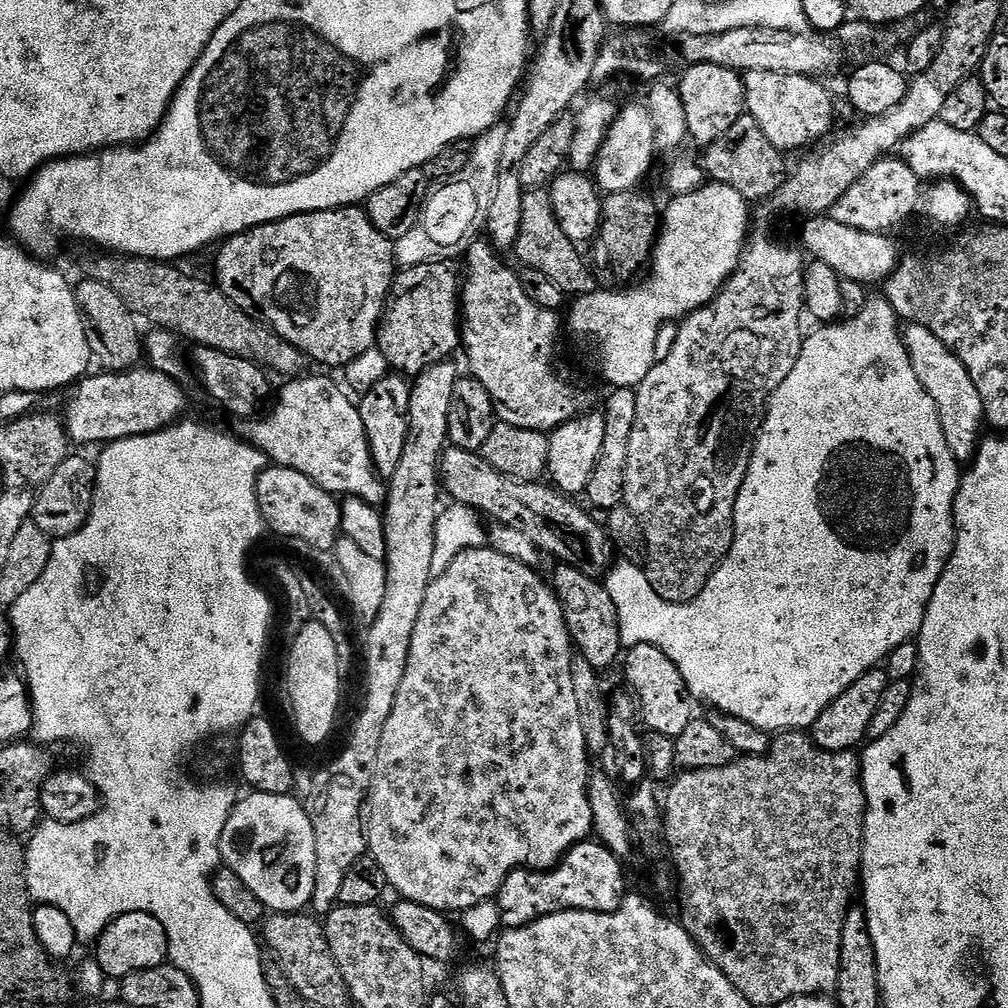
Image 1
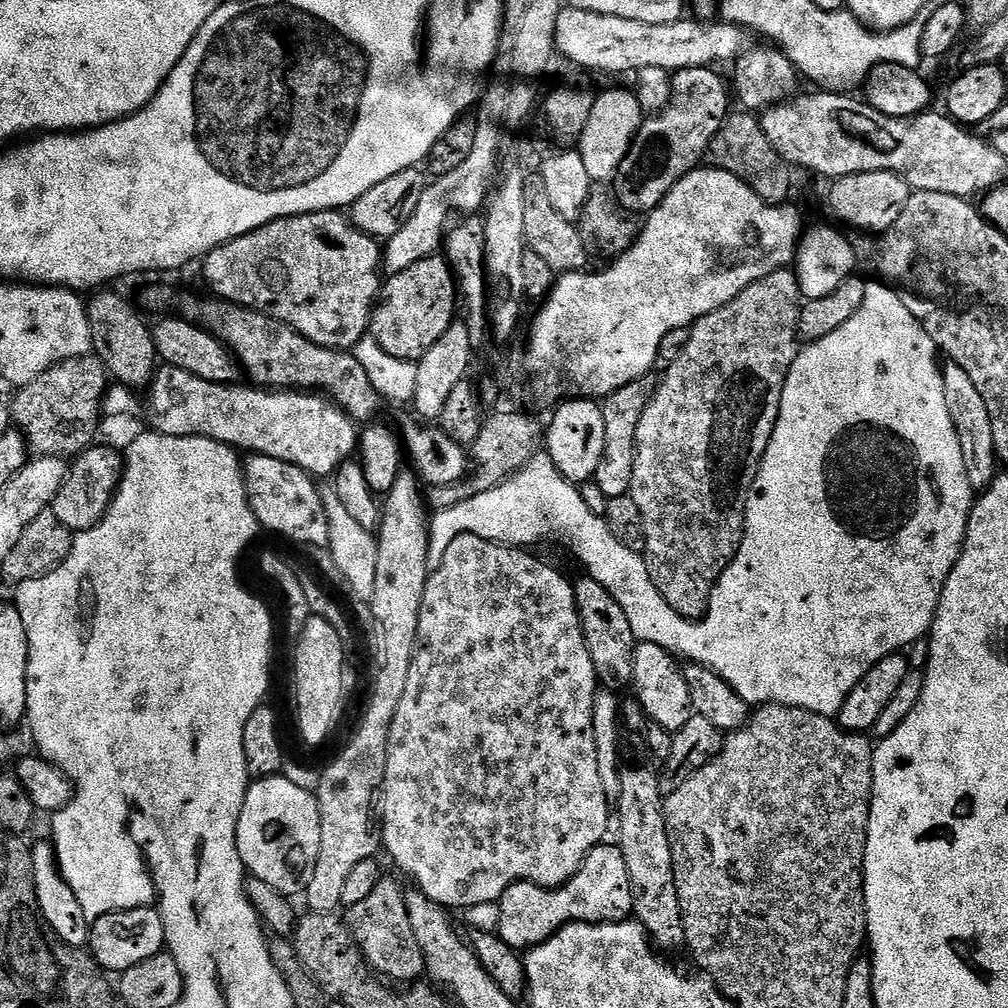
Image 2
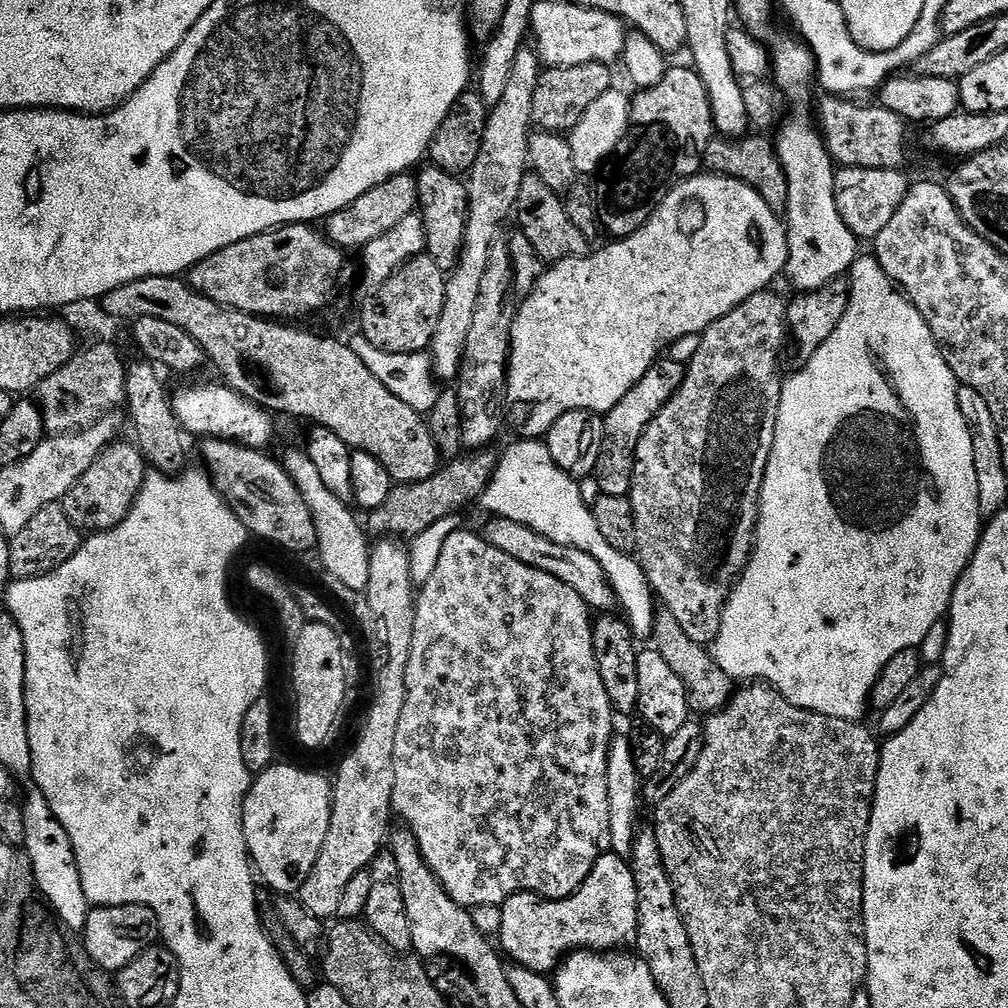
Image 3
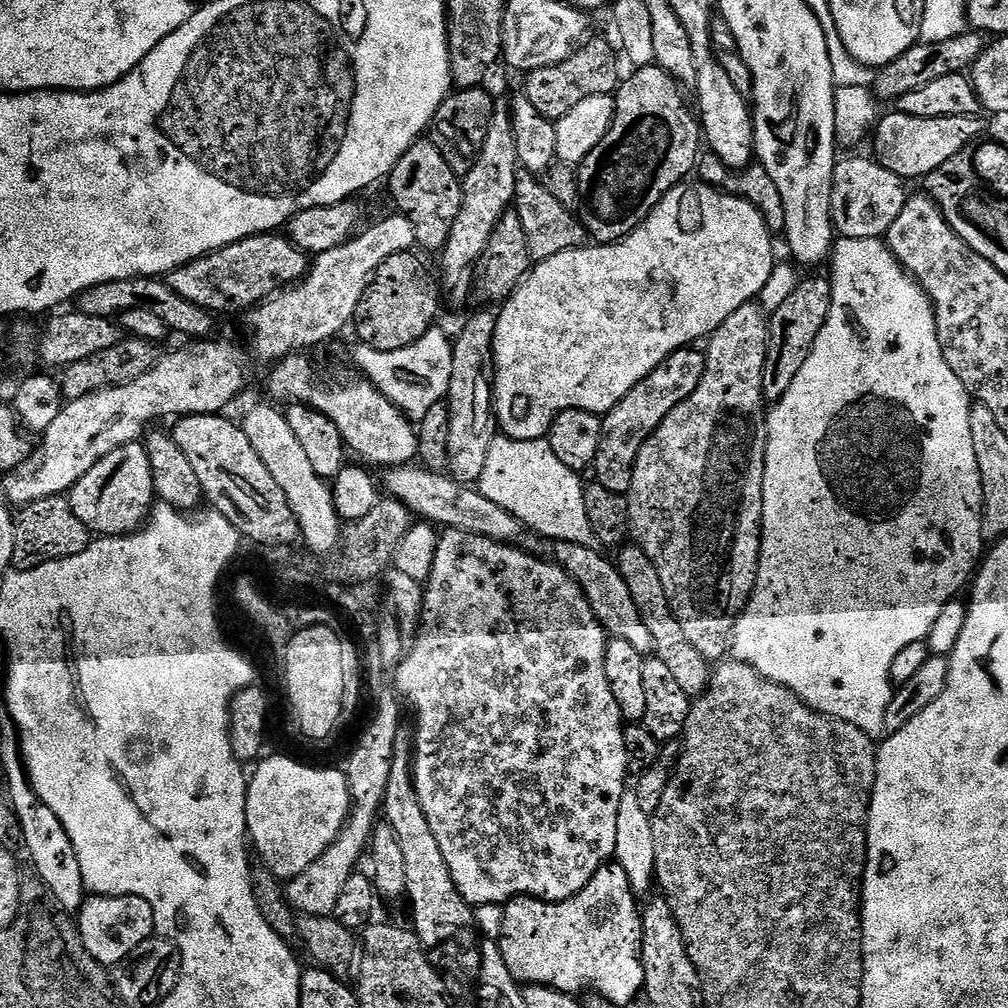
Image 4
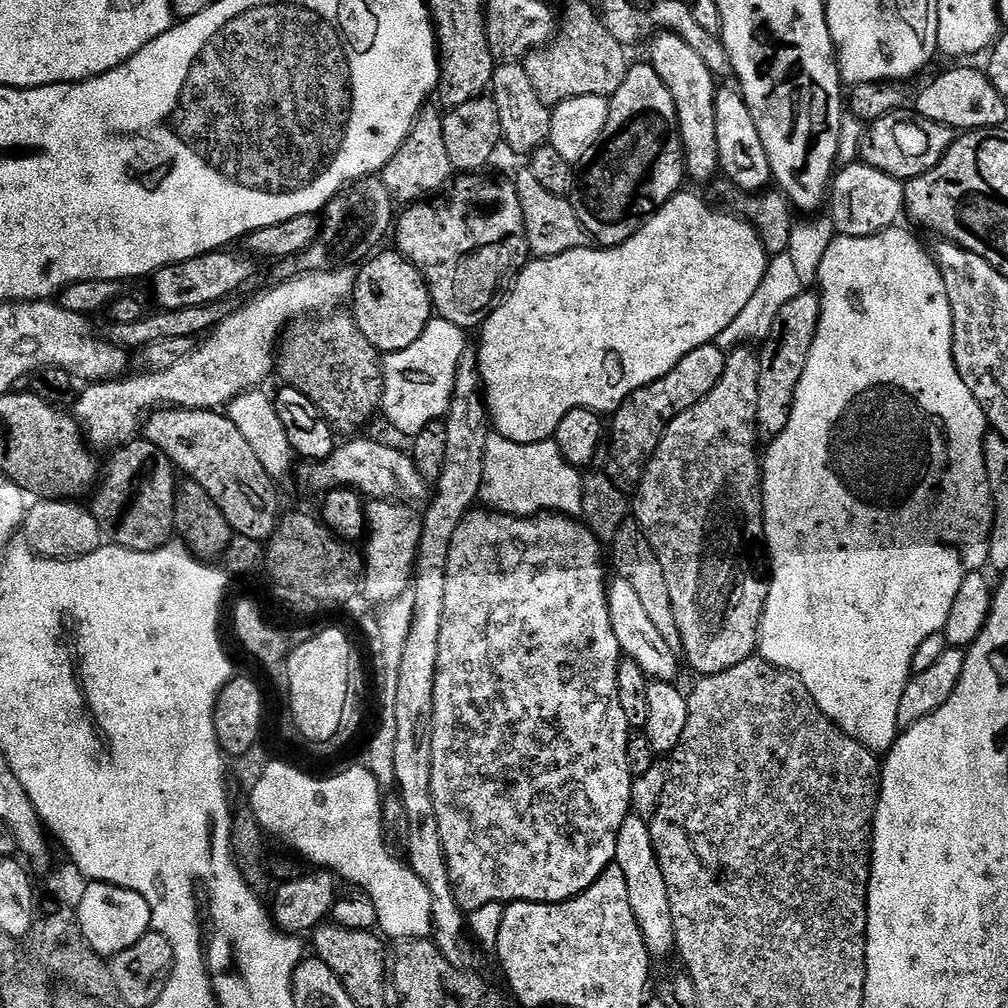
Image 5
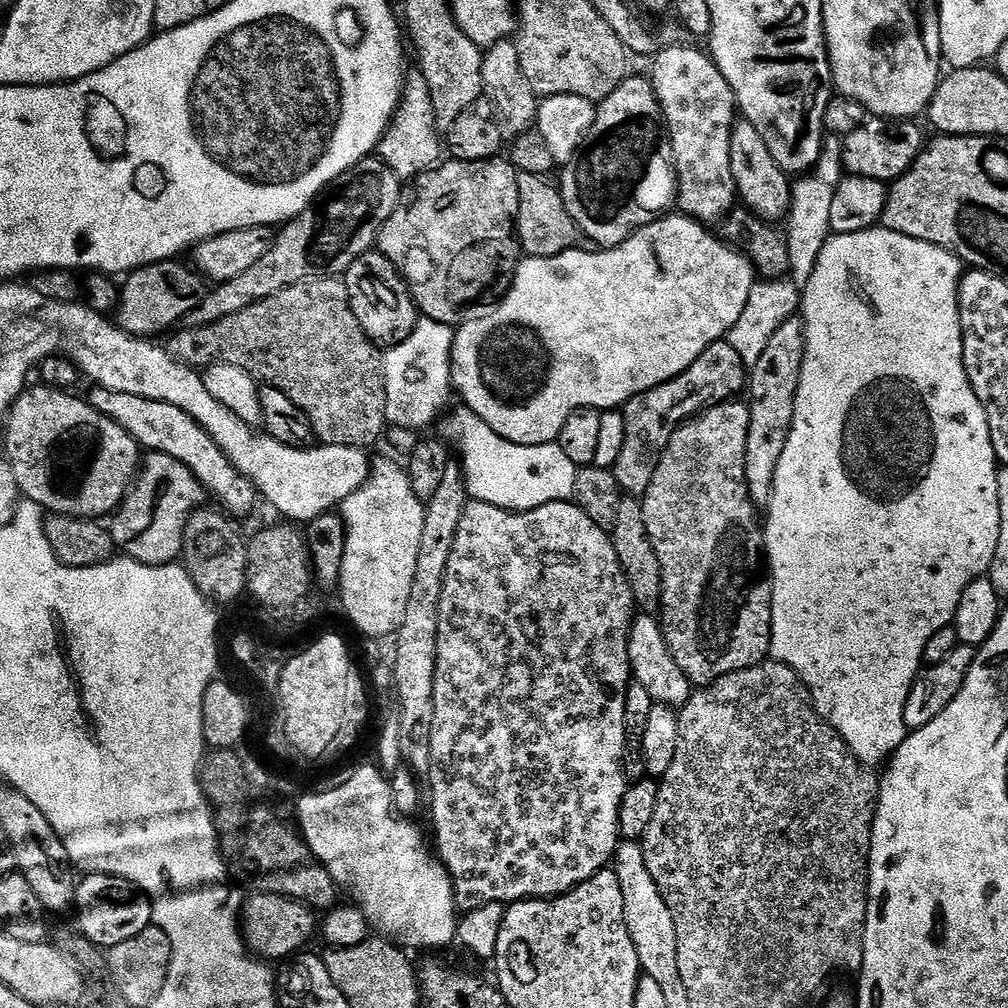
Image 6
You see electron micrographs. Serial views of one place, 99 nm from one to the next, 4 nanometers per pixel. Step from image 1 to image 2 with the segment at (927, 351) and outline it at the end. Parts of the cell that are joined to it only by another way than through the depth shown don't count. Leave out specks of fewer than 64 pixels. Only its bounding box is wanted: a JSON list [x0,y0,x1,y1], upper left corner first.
[942,362,998,490]

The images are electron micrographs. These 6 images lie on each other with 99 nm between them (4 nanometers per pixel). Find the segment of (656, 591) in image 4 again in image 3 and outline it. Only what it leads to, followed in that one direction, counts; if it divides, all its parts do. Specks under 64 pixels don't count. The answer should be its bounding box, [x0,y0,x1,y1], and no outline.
[650,608,734,713]

